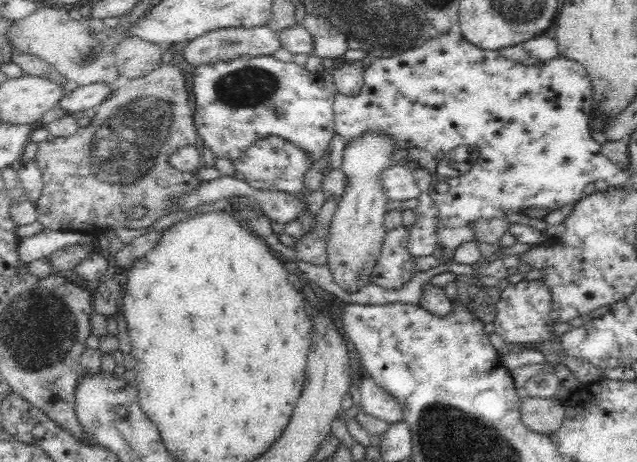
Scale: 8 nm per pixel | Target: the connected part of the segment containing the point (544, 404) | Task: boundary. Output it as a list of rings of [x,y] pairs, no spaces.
[[[528,395],[522,399],[521,421],[526,428],[540,434],[552,434],[562,424],[565,408],[554,398],[538,398]]]

